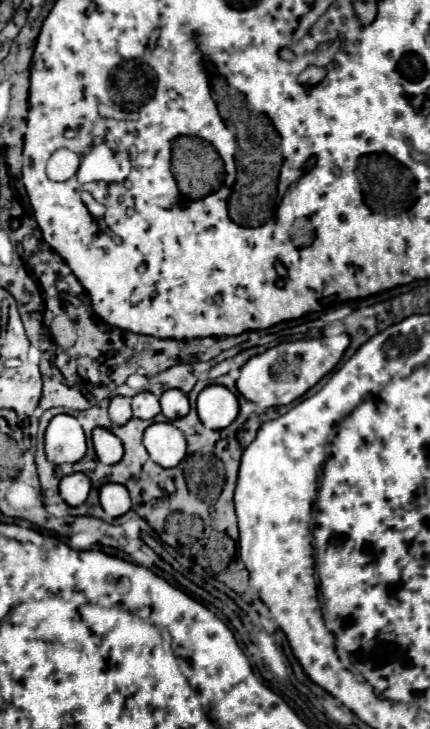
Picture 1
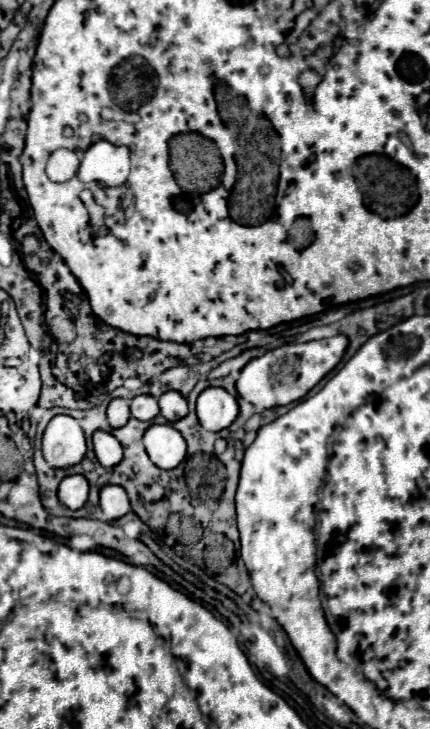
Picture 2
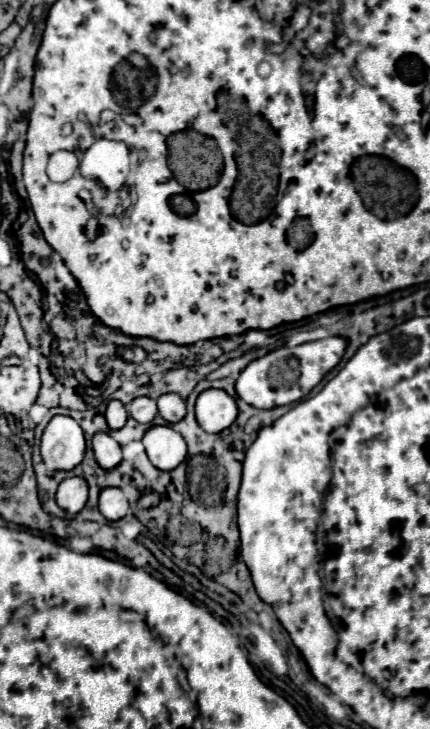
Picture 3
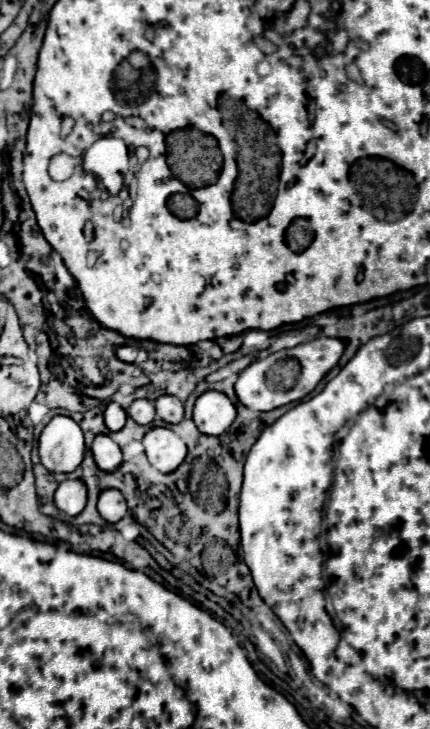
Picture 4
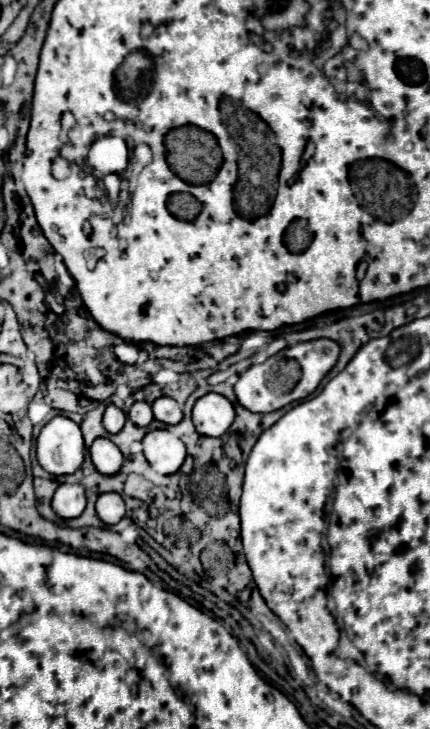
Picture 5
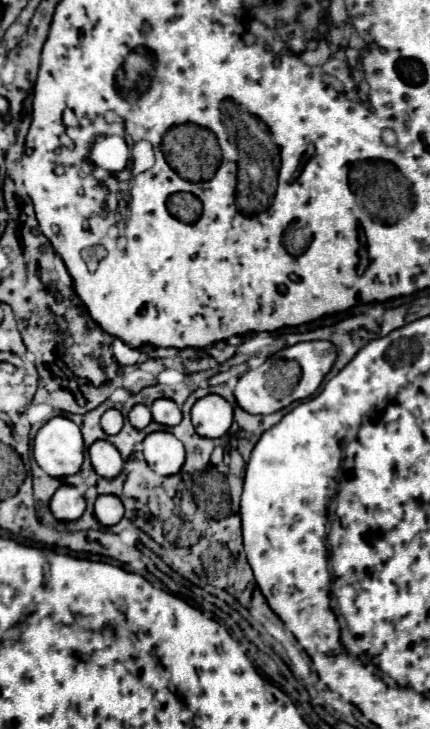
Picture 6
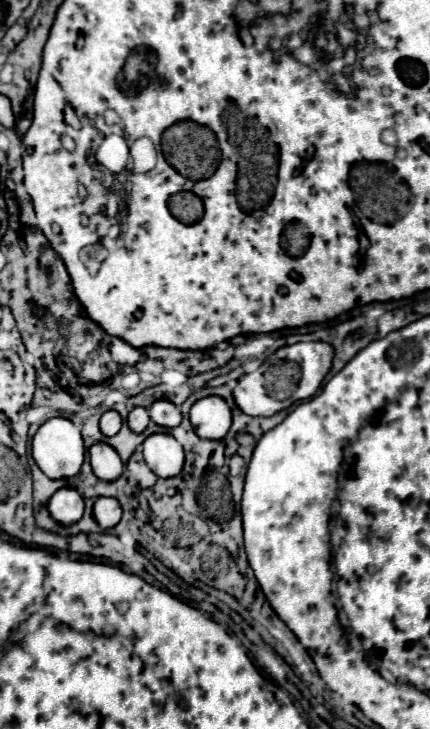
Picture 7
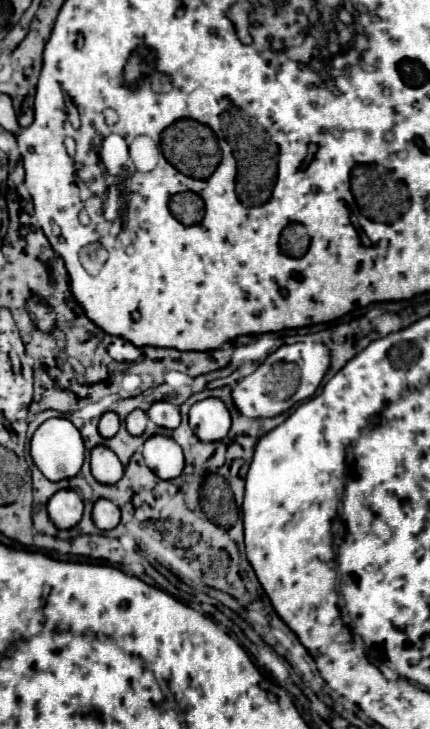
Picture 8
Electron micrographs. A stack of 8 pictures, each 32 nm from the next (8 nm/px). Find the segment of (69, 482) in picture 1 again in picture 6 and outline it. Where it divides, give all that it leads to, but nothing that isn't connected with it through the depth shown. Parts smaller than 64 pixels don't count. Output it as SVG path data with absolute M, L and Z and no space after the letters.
M60 486L56 490L56 494L52 496L50 500L50 510L52 514L62 520L62 522L72 522L72 520L78 520L82 516L86 508L86 502L84 502L84 494L76 488L76 486Z

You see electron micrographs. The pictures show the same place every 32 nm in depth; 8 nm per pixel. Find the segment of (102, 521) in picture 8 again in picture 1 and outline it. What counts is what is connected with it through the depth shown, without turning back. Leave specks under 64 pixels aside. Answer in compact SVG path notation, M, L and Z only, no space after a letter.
M104 484L100 488L100 504L110 518L120 518L132 508L128 490L122 484Z

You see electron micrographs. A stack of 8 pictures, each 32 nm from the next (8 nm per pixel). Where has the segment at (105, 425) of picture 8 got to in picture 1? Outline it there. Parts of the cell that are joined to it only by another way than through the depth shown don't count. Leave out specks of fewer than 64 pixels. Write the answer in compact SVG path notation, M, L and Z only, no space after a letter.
M114 396L110 400L110 408L108 408L110 420L114 426L124 426L130 418L132 418L132 406L130 406L130 398L124 396Z

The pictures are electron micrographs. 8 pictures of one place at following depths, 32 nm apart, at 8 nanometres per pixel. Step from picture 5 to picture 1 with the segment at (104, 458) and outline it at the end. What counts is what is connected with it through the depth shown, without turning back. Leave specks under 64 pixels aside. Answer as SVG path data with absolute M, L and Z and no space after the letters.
M96 428L94 436L92 436L92 442L94 442L96 456L102 464L116 464L116 462L122 460L122 454L124 454L122 442L110 430Z

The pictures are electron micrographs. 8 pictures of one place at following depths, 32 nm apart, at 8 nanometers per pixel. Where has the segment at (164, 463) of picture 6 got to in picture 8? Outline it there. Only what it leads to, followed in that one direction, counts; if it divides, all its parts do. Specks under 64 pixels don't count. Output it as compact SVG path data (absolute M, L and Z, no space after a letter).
M152 436L144 442L146 466L162 480L172 480L180 476L184 468L182 448L170 436Z

